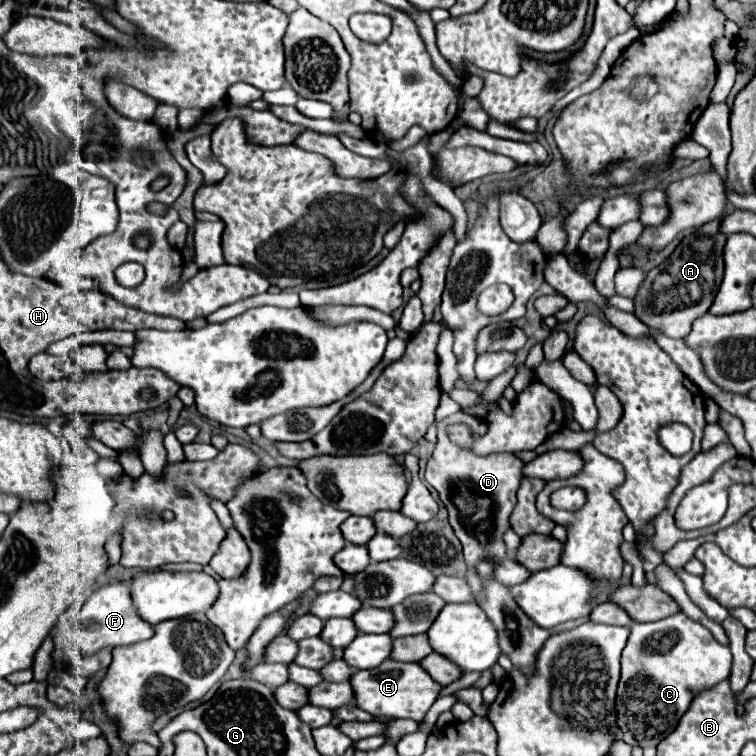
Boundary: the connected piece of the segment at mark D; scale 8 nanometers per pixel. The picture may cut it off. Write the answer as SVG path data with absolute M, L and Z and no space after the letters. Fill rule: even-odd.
M456 412L436 424L438 430L438 444L426 462L424 480L438 492L440 500L448 508L450 526L454 528L458 540L464 546L464 558L468 566L476 566L480 560L488 558L496 564L500 564L506 558L506 544L504 544L504 532L510 530L510 514L516 506L516 492L522 480L522 468L524 462L516 454L490 454L490 456L476 456L464 448L458 448L452 444L446 436L446 426L450 422L466 422L476 434L486 432L486 420L470 416L466 412ZM454 486L462 488L462 492L468 494L468 504L472 510L476 510L476 516L462 514L460 508L454 502Z

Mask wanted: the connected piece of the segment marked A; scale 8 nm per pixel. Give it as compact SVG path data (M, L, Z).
M712 220L692 232L688 232L672 256L648 272L640 292L636 294L634 314L652 328L662 330L670 338L686 338L692 330L692 322L708 312L712 300L722 282L722 250L726 236L720 232L722 220Z

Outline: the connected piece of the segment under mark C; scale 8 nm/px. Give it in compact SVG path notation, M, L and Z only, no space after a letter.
M678 612L658 622L650 624L632 624L628 644L622 652L622 678L618 684L618 728L622 740L630 746L658 746L678 724L684 712L690 708L690 702L704 690L714 688L720 680L728 680L732 668L732 652L728 646L714 640L714 636L702 624Z

